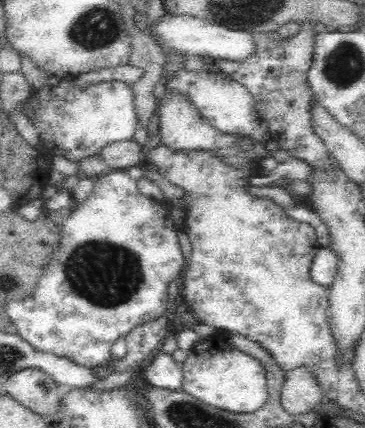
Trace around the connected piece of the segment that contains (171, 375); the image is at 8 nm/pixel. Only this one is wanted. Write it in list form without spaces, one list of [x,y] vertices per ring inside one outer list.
[[[158,350],[158,354],[145,371],[146,385],[166,388],[168,390],[183,390],[184,373],[181,363],[176,362],[168,353]]]

